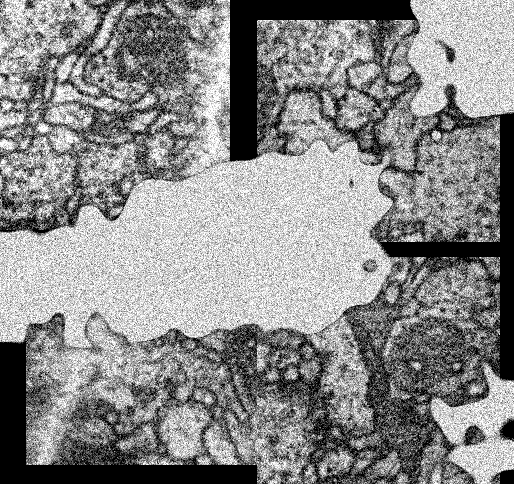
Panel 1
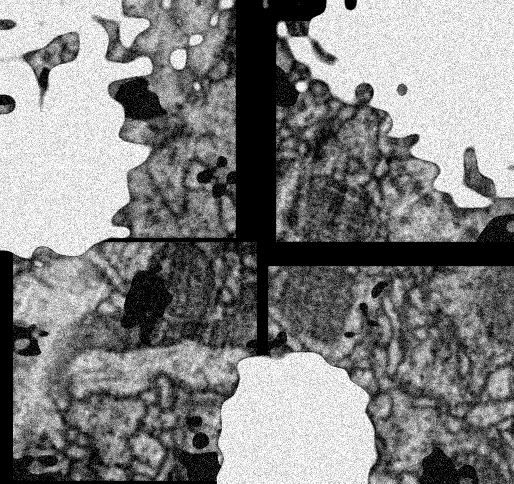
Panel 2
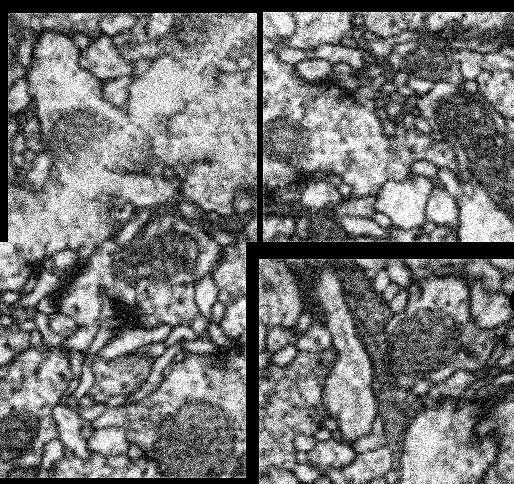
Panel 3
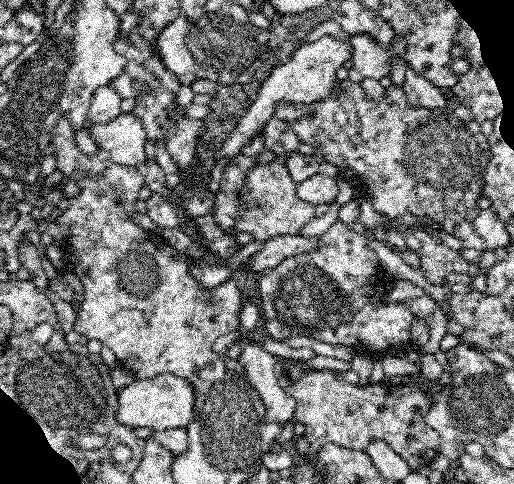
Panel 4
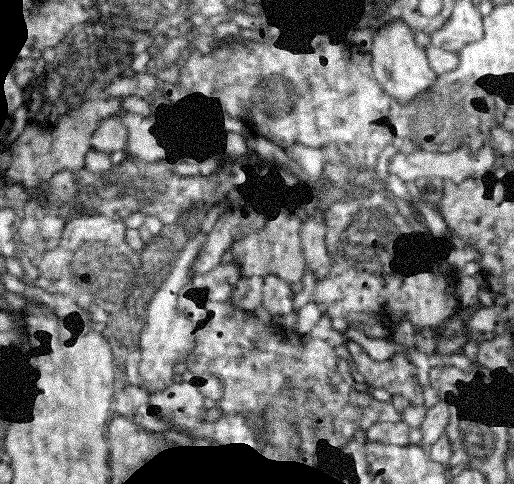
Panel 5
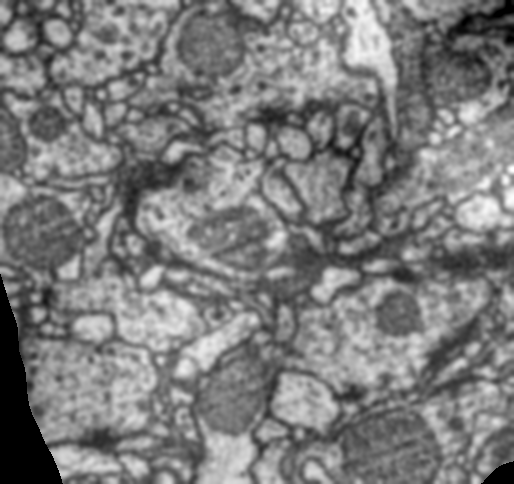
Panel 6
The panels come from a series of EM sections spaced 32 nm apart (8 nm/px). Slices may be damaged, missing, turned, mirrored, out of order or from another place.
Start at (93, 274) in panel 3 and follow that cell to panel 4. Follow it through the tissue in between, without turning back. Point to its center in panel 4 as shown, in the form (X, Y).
(332, 292)

